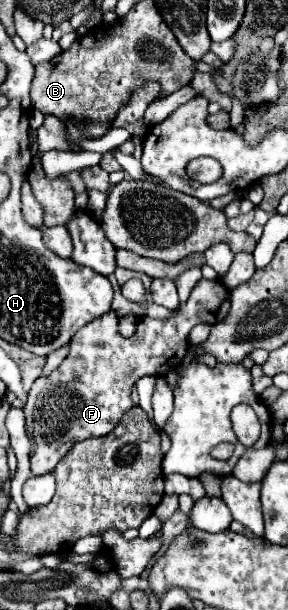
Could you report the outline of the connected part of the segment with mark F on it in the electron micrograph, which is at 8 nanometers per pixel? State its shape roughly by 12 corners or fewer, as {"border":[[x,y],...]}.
{"border":[[202,278],[172,318],[120,336],[112,312],[28,392],[32,474],[108,434],[138,378],[165,376],[190,328],[224,322],[230,292]]}

